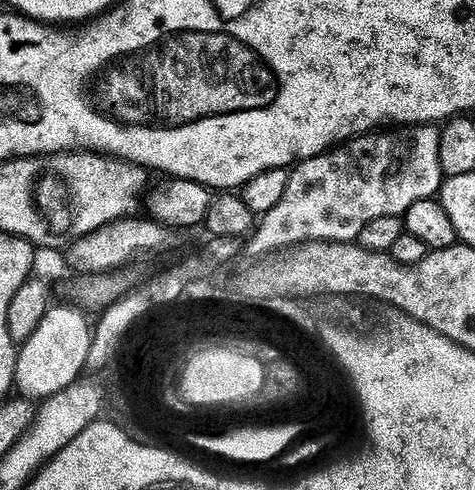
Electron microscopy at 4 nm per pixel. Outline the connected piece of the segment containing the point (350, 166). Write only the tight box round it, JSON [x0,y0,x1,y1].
[251,125,443,255]

